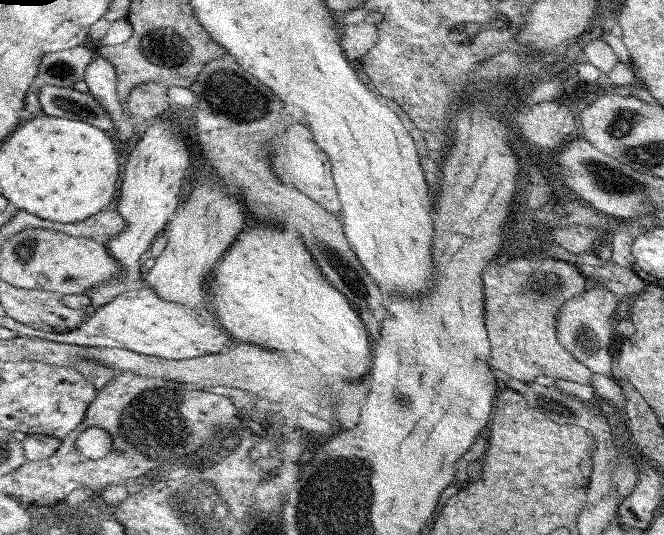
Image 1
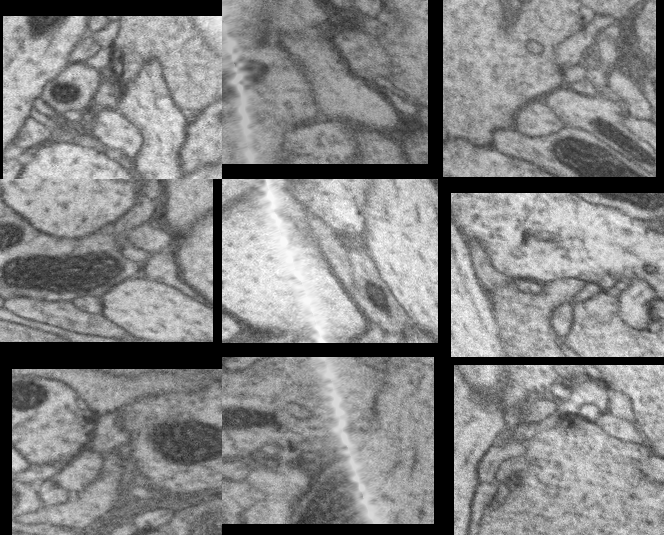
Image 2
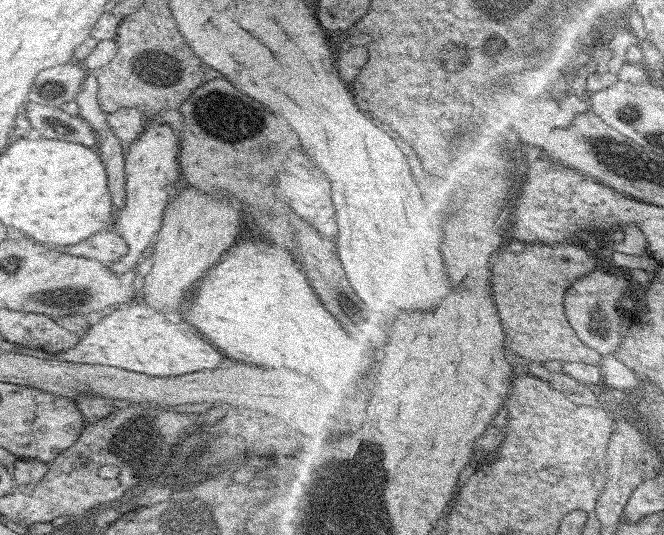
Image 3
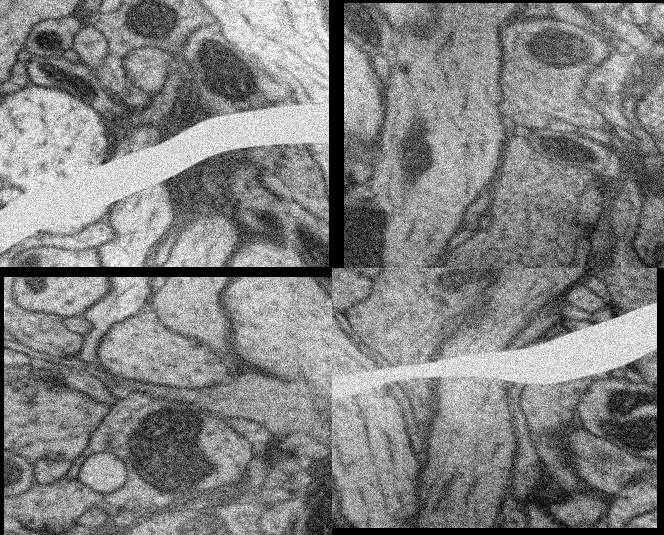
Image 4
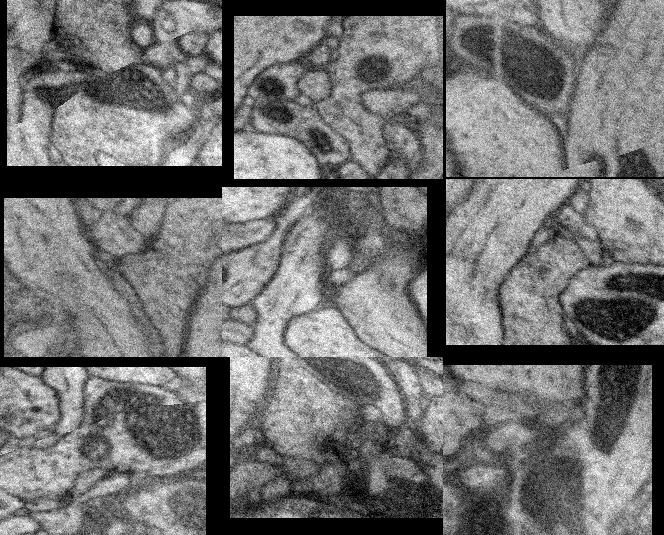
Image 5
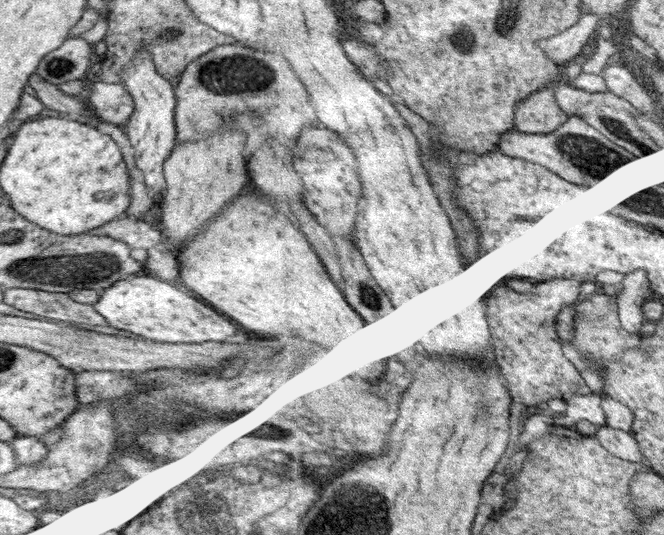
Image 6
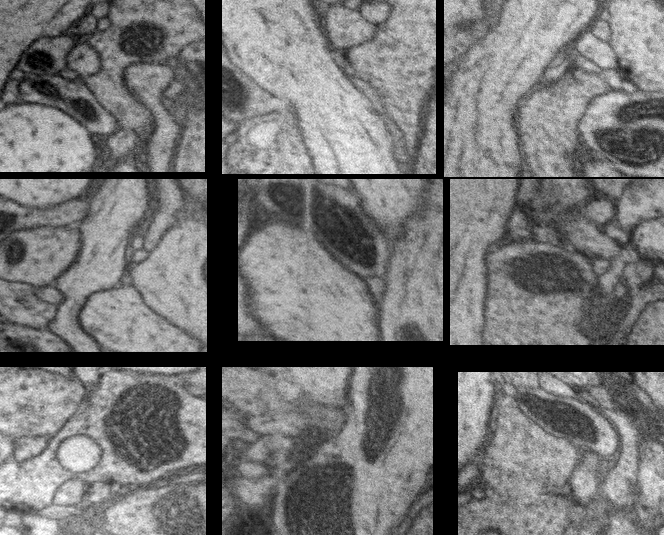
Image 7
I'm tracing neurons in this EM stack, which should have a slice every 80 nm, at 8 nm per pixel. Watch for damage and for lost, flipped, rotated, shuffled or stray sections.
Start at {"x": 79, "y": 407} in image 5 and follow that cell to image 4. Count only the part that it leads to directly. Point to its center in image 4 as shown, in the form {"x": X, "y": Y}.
{"x": 142, "y": 213}

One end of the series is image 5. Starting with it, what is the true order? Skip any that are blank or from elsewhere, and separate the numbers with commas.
5, 7, 4, 1, 3, 6, 2

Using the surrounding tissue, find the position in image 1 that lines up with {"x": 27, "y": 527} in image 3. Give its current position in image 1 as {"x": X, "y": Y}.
{"x": 37, "y": 508}

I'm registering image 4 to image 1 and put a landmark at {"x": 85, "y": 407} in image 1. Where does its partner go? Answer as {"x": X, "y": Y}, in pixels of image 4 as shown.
{"x": 94, "y": 434}

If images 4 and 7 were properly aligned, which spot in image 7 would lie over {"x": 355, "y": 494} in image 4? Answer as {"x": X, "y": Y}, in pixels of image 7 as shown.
{"x": 374, "y": 197}

